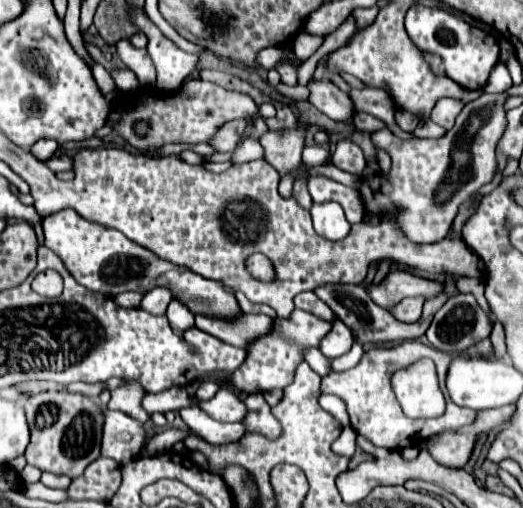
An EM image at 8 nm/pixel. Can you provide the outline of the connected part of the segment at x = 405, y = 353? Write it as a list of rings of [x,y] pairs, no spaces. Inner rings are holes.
[[[413,340],[405,342],[397,348],[391,348],[391,350],[373,348],[373,350],[365,352],[355,368],[339,372],[339,374],[327,374],[321,380],[321,392],[323,394],[335,394],[335,396],[343,398],[345,404],[347,404],[347,412],[351,416],[353,430],[359,436],[367,438],[373,446],[381,446],[381,448],[389,448],[389,450],[403,450],[407,446],[417,446],[423,438],[427,438],[431,434],[439,434],[443,430],[459,430],[459,428],[471,424],[475,420],[477,412],[471,410],[471,408],[461,408],[461,406],[453,404],[449,396],[445,396],[447,398],[447,410],[439,418],[411,420],[403,414],[389,380],[391,380],[391,374],[395,370],[405,368],[405,366],[409,366],[409,364],[421,360],[421,358],[431,358],[435,362],[437,376],[439,376],[439,386],[445,394],[445,374],[447,374],[447,366],[453,360],[453,356],[447,356],[447,354],[443,354],[443,352],[431,348],[431,346],[425,346],[425,344],[413,342]]]

